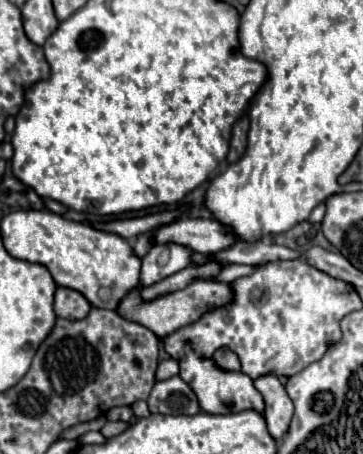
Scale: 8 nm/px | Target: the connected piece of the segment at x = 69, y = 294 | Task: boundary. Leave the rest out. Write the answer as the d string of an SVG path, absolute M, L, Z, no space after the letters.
M57 288L55 292L55 314L65 320L83 320L91 310L91 304L83 294L71 288Z

